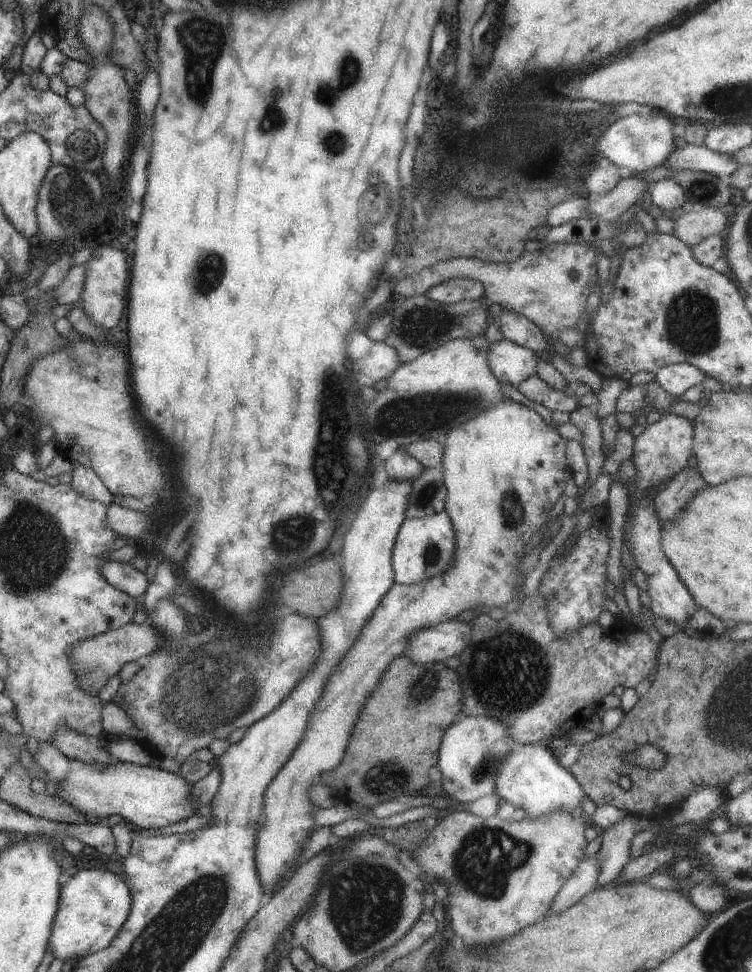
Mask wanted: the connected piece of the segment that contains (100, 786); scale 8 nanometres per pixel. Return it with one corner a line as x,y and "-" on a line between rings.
67,759
67,770
61,781
52,779
51,775
46,773
44,782
55,786
53,796
65,801
72,806
78,813
82,813
87,822
105,823
108,816
119,816
125,822
134,824
137,828
149,829
158,828
179,822
179,820
196,814
196,809
190,802
191,785
186,782
173,769
164,766
160,768
146,767
133,763
122,763
117,761
115,764
100,765
93,763
84,763
77,759

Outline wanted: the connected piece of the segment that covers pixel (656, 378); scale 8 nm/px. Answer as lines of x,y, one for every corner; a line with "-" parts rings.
673,363
658,368
653,373
653,382
657,383
667,394
680,398
691,386
697,386
705,375
687,363

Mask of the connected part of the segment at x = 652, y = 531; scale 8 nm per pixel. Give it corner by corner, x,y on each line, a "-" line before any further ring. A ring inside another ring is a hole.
632,458
623,461
617,474
611,475
611,486
614,490
616,481
623,482
627,489
627,506
626,521
624,524
623,539
629,542
631,546
631,554
635,564
645,576
647,575
647,592
650,598
650,605
648,607
648,614
650,616
660,616
674,622
679,631
684,627
685,621
695,612
698,607
695,601
691,598
689,591
683,586
679,580
677,573
669,564
666,556
663,554
660,547
660,522
654,513
654,506
652,505
652,496
664,485
665,481
658,483
655,487
650,487
643,495
637,497
631,495
632,486
636,481
636,469
633,466

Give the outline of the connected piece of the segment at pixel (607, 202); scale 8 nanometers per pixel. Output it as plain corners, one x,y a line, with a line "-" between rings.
625,174
608,193
589,198
587,214
590,214
590,219
613,222
633,205
639,196
646,195
651,184
653,183
646,182
643,178

